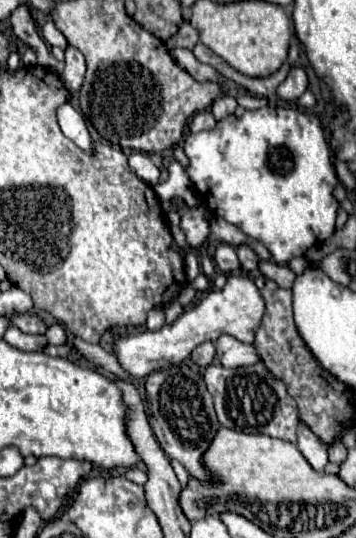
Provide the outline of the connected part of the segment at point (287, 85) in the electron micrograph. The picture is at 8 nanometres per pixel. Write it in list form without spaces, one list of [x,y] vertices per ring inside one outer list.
[[[296,65],[296,67],[290,69],[286,81],[278,87],[276,93],[278,93],[282,99],[286,99],[286,101],[294,101],[294,99],[298,99],[298,97],[306,91],[306,87],[308,87],[308,77],[306,77],[304,69]]]

